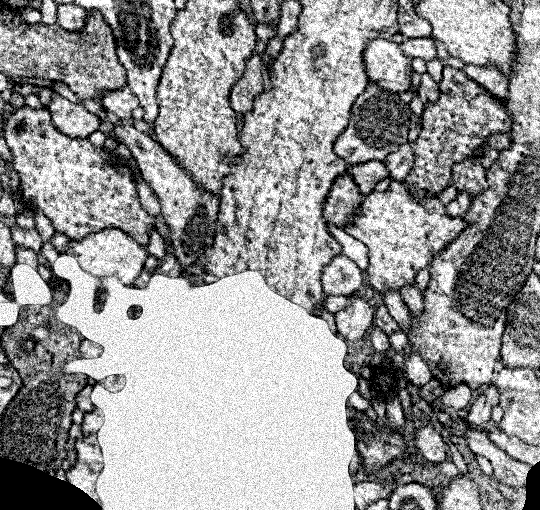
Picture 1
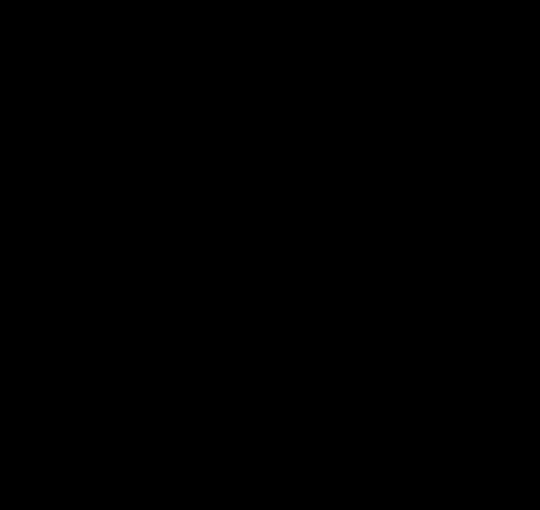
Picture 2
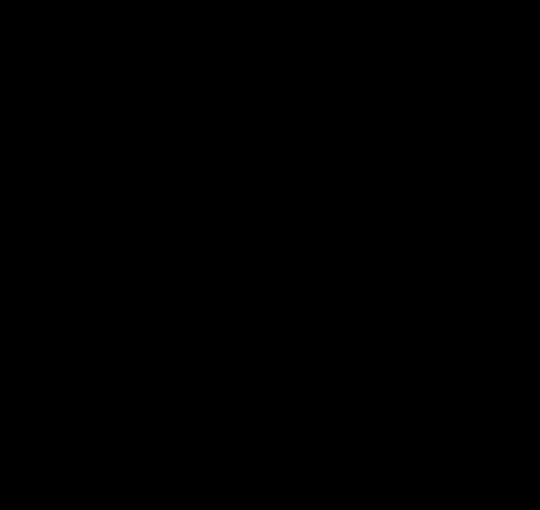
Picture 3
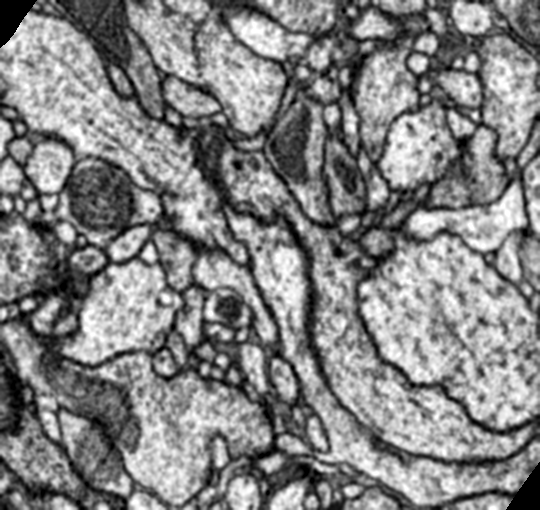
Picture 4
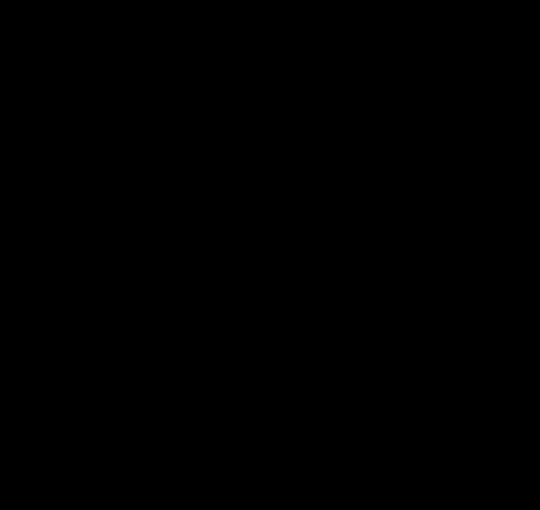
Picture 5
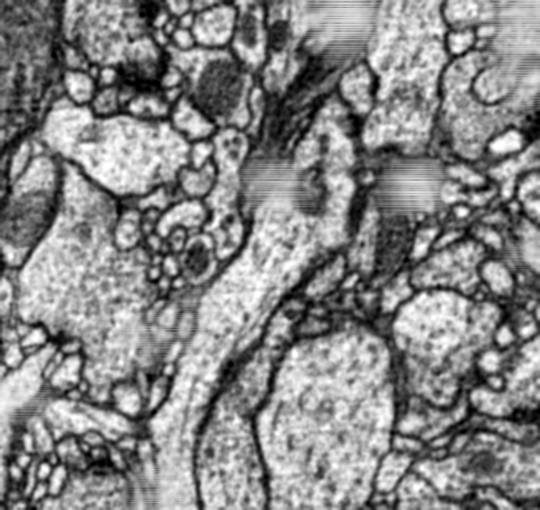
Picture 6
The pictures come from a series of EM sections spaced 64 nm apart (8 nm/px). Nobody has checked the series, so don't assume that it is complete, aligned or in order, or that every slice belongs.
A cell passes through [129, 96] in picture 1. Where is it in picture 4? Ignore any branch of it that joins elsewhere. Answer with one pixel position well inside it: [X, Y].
[319, 58]

